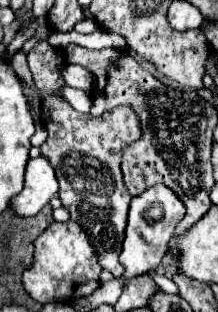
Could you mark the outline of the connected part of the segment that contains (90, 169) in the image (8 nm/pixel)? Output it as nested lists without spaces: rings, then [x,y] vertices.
[[[46,41],[34,45],[34,49],[28,53],[28,65],[32,71],[32,77],[36,81],[36,87],[44,91],[44,103],[40,119],[48,131],[48,141],[40,147],[42,157],[46,157],[56,171],[56,179],[60,183],[58,197],[66,209],[78,219],[80,225],[84,225],[90,233],[92,247],[96,249],[98,263],[102,269],[110,271],[116,279],[124,275],[124,267],[118,261],[124,241],[124,229],[126,229],[126,215],[130,205],[130,193],[124,187],[122,181],[122,149],[136,139],[140,139],[140,125],[136,123],[136,115],[132,115],[132,109],[114,109],[112,113],[104,113],[102,117],[82,115],[76,109],[72,109],[64,99],[56,95],[56,89],[64,85],[60,67],[66,63],[64,53],[60,49],[52,49]]]

